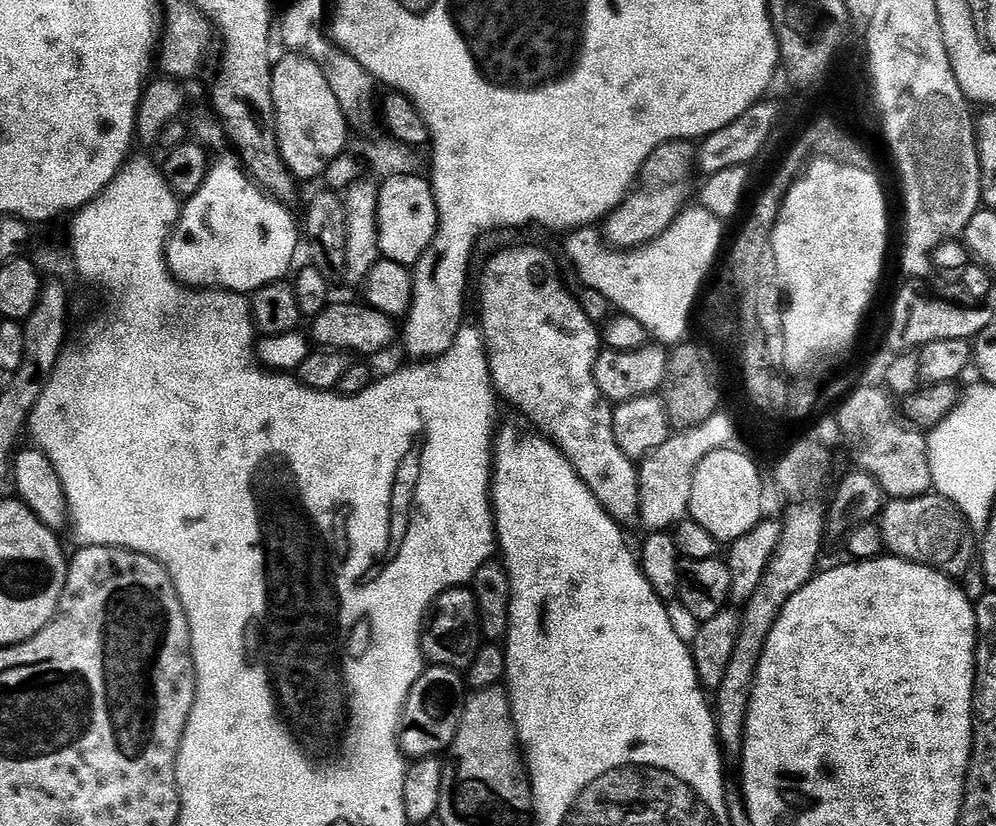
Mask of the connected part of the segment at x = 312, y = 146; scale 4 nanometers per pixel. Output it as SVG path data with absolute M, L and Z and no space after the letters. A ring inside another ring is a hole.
M289 51L272 66L272 97L276 111L276 133L278 146L286 166L297 181L319 181L327 167L349 147L350 125L344 117L326 74L310 58Z

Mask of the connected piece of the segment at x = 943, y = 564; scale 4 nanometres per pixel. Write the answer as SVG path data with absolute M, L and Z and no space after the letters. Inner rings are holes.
M929 494L909 500L889 499L884 505L882 527L884 547L891 555L933 568L945 576L963 577L978 556L978 540L968 519L944 496Z

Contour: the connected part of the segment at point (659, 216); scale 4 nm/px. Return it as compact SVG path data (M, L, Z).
M680 142L675 145L676 160L657 154L646 161L640 179L628 197L603 221L602 232L611 247L617 250L640 248L658 239L680 217L689 203L688 195L694 192L692 166L694 168L697 163L697 153L692 147L691 143Z

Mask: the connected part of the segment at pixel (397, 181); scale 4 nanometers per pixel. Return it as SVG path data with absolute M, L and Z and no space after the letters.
M424 176L385 179L377 194L377 226L381 257L415 266L430 242L434 242L438 226L438 210L431 183Z

